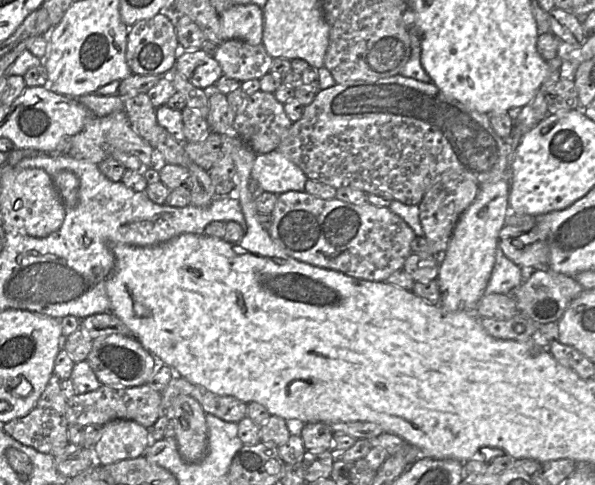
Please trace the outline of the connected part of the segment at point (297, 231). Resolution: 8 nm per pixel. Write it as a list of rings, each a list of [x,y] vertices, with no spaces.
[[[288,191],[279,194],[274,209],[271,212],[271,218],[272,225],[268,230],[268,233],[272,240],[290,257],[314,266],[339,271],[348,276],[369,281],[386,281],[391,274],[402,270],[407,257],[412,254],[410,248],[411,242],[415,237],[417,237],[412,228],[402,218],[393,213],[390,210],[390,207],[376,207],[370,202],[366,202],[361,205],[354,205],[337,198],[321,199],[307,193],[306,191]]]

